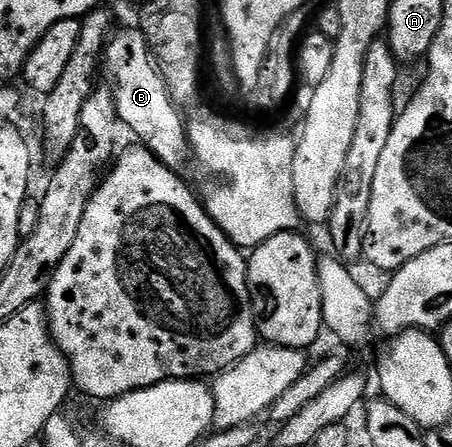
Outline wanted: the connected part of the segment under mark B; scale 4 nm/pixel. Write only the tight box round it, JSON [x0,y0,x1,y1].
[102,28,190,171]

